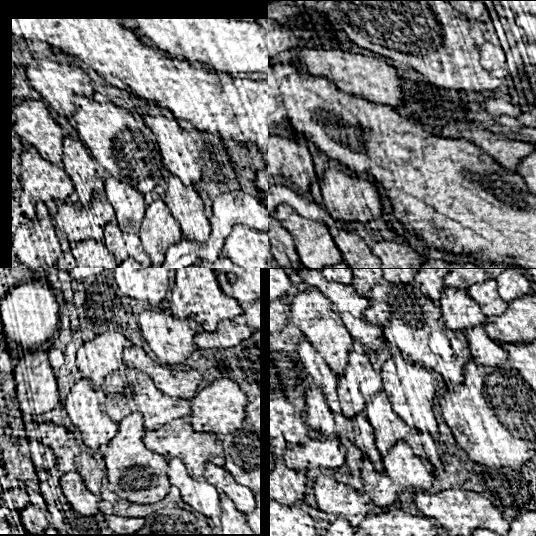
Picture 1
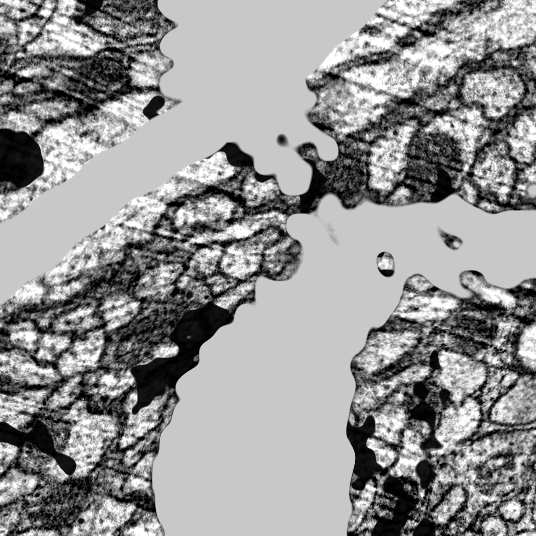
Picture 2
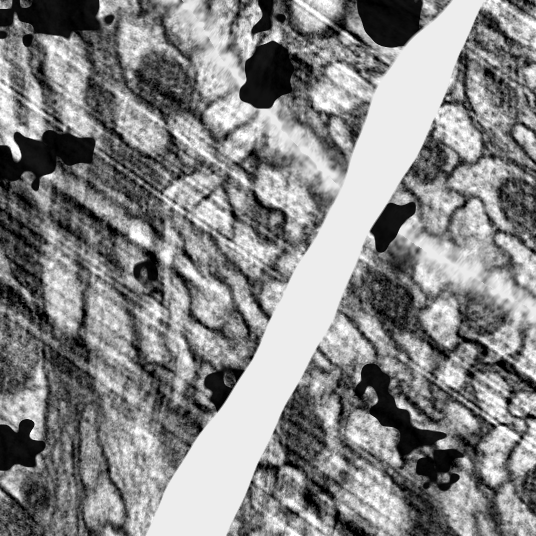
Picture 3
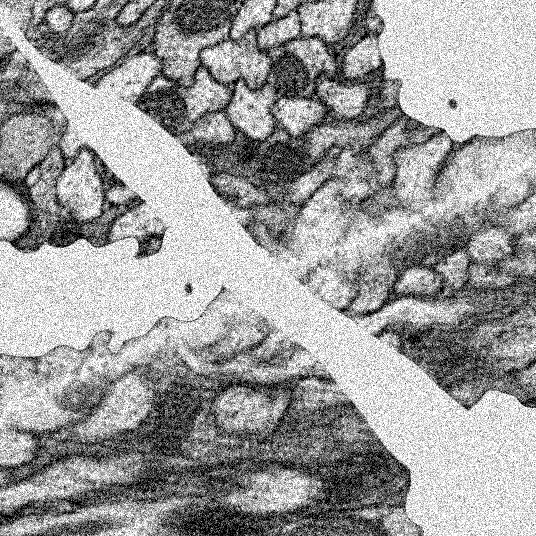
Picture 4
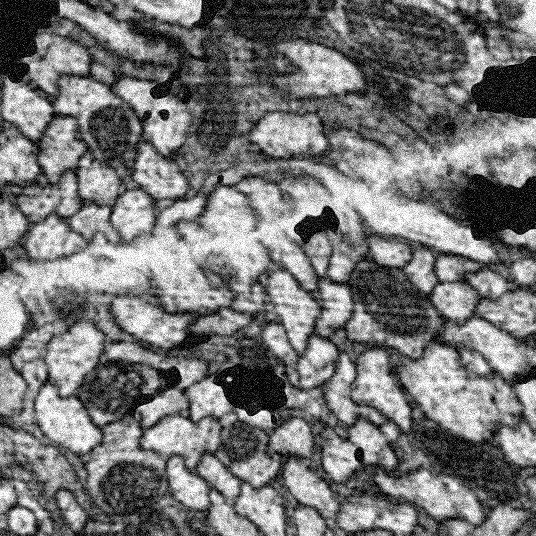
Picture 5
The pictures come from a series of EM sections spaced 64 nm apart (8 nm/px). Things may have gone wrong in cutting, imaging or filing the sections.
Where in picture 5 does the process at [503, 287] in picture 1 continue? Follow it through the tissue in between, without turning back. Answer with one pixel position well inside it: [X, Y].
[525, 272]

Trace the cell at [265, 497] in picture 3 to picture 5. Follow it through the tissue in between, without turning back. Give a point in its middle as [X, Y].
[450, 269]

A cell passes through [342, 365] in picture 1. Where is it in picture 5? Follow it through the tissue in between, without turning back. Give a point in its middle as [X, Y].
[297, 313]

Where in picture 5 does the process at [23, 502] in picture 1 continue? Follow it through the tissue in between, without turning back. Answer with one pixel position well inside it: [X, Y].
[2, 499]

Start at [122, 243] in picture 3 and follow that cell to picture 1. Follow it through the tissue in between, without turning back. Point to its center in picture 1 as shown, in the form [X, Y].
[277, 157]

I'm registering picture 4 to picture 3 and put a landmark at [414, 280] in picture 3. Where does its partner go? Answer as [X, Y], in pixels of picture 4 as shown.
[264, 140]

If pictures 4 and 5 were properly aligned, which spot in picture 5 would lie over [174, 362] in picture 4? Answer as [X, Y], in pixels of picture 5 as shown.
[204, 172]

